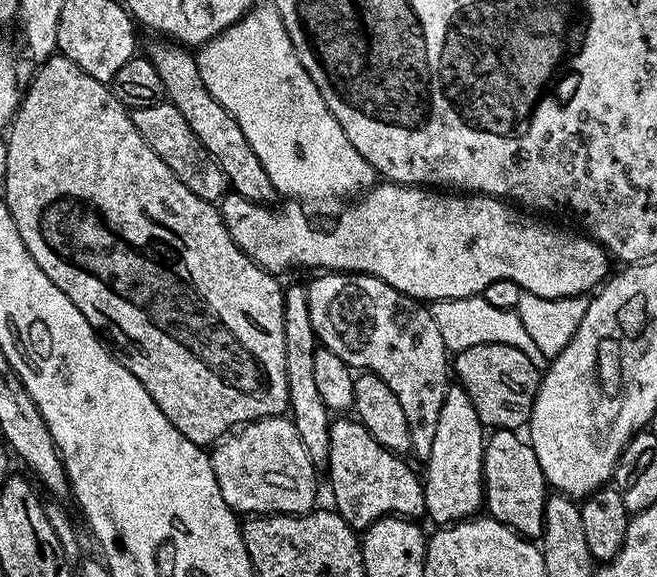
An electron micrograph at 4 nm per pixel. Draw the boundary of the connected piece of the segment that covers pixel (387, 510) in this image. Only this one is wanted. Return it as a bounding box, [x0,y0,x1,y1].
[326,418,425,530]

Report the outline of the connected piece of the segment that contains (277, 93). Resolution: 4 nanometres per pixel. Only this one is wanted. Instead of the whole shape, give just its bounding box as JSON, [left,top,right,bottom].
[195,3,378,202]

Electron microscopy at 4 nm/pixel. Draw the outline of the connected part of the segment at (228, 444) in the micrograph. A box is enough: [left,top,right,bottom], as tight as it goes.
[210,416,318,514]

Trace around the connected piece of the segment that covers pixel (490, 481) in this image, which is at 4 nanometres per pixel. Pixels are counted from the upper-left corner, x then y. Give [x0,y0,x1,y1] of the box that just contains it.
[484,430,550,538]

